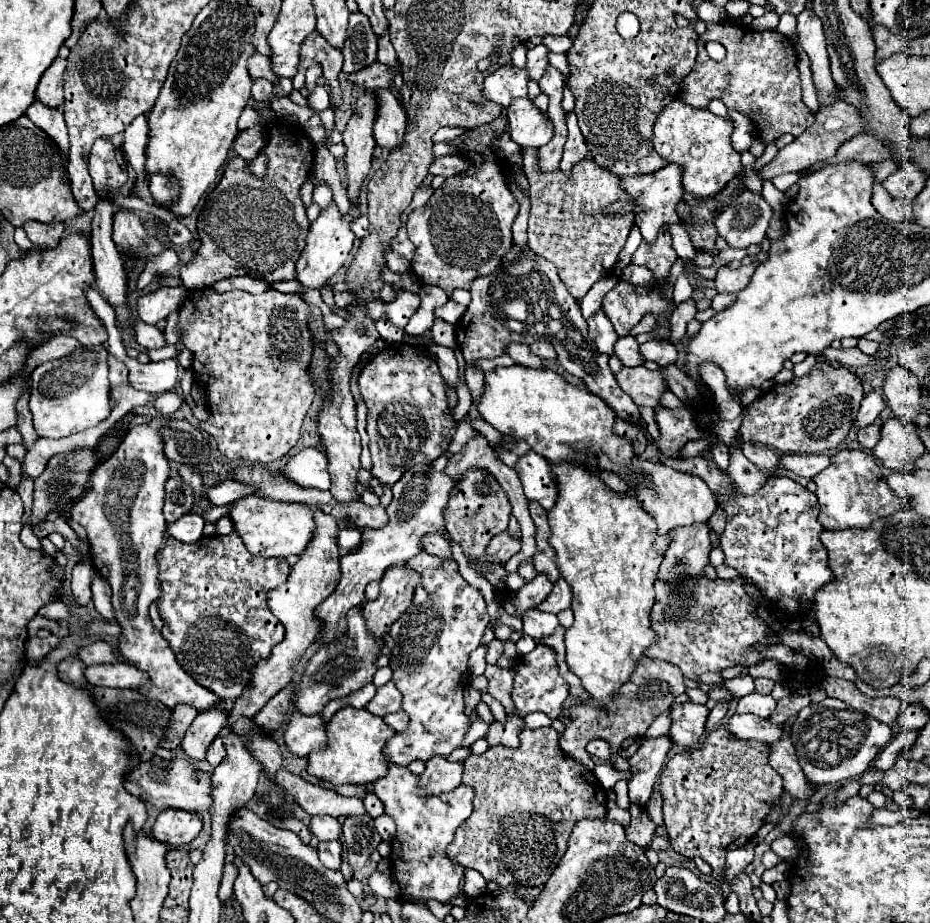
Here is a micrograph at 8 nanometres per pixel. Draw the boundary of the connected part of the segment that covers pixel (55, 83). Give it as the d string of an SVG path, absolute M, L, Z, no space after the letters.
M55 59L51 69L43 73L39 87L37 87L37 99L43 101L49 107L59 107L63 103L63 73L67 69L67 59Z

